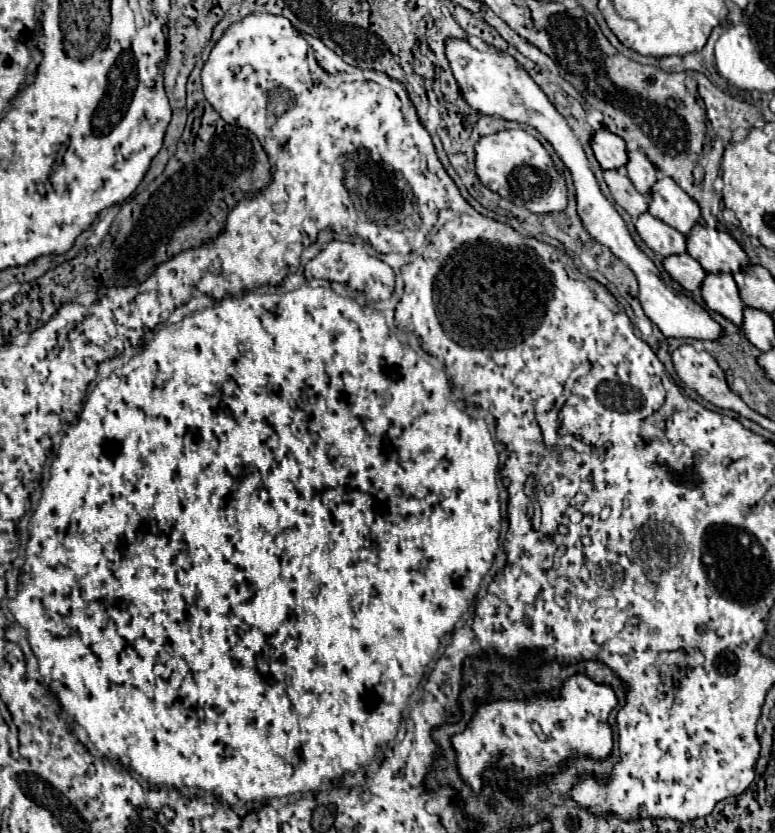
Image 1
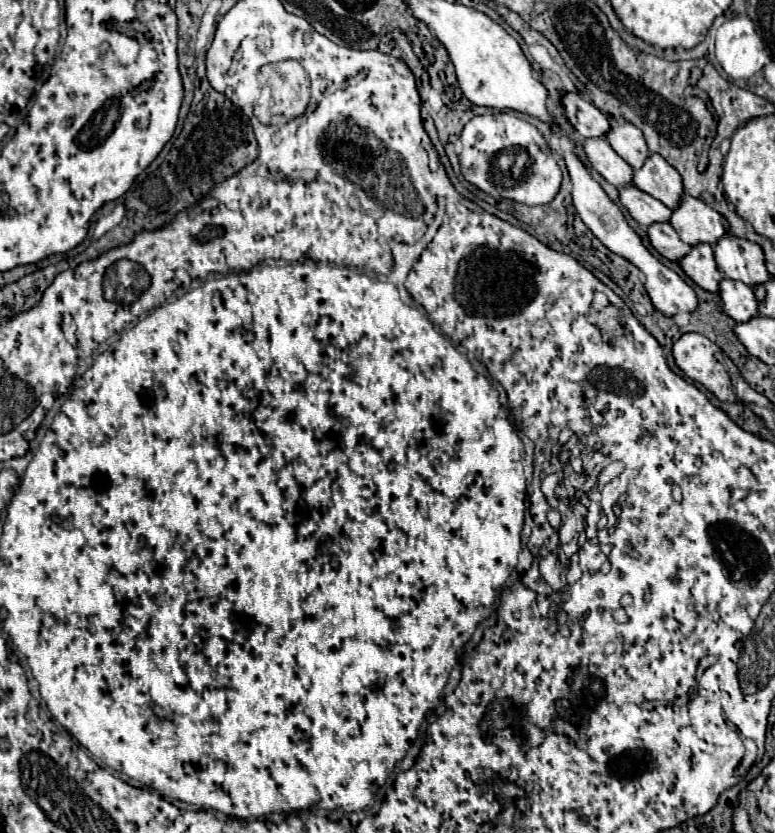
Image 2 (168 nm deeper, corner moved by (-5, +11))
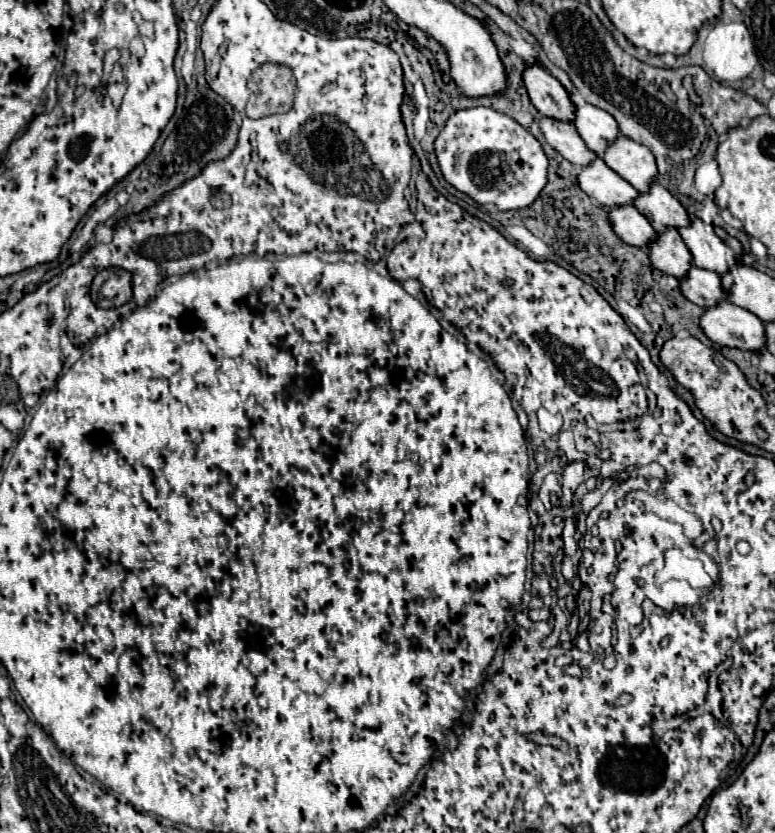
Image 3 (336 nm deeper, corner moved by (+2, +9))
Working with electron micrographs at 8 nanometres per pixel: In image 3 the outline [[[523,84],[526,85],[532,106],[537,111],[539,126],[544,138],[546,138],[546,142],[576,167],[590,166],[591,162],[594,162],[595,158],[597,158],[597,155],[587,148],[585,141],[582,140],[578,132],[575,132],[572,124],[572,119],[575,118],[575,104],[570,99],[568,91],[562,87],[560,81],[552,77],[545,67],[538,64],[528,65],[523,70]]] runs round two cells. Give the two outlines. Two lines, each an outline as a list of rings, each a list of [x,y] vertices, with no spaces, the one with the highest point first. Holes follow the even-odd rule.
[[[539,64],[528,65],[523,70],[523,84],[526,85],[538,117],[572,123],[575,118],[575,104],[560,81],[552,77],[545,67]]]
[[[539,117],[539,123],[546,142],[576,167],[590,166],[597,158],[596,153],[591,152],[582,137],[575,132],[572,123],[548,117]]]

